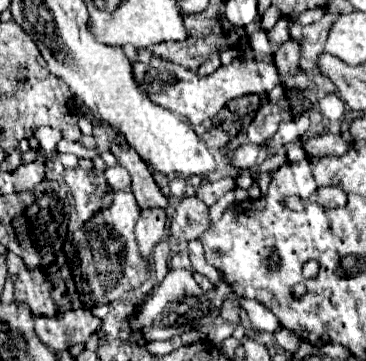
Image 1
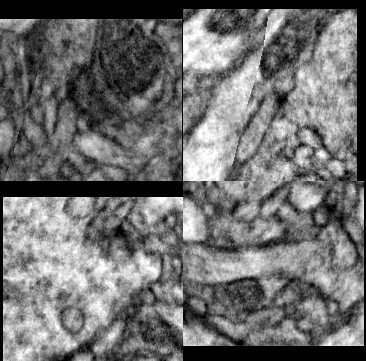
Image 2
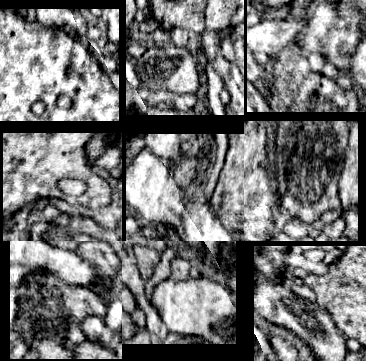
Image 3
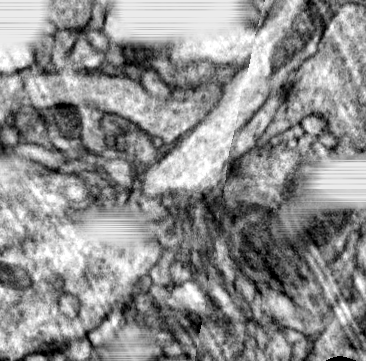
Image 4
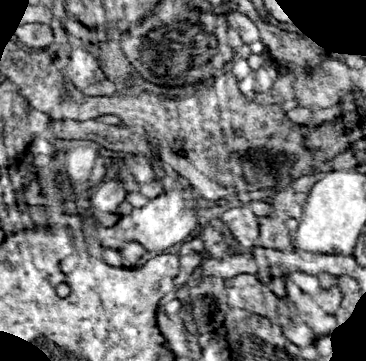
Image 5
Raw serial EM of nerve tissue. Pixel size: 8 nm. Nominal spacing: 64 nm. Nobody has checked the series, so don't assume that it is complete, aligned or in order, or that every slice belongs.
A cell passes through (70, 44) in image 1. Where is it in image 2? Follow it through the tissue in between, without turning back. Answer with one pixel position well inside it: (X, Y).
(196, 177)

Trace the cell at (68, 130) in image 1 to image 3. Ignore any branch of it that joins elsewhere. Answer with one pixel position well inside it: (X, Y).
(348, 291)

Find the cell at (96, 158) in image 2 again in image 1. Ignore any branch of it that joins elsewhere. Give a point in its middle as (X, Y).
(59, 333)

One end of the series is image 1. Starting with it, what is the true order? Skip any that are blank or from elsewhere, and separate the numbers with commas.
1, 4, 2, 3, 5

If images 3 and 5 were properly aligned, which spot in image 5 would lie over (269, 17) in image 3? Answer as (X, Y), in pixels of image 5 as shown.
(69, 50)

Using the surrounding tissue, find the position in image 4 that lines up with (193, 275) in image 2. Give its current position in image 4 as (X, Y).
(9, 104)

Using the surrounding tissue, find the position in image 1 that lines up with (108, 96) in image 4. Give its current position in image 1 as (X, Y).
(253, 78)

